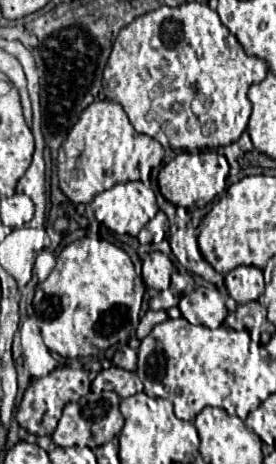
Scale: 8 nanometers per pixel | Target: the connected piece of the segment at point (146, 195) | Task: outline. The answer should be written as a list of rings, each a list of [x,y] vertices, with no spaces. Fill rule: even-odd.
[[[142,181],[118,183],[92,201],[96,219],[108,229],[126,235],[138,235],[138,231],[158,213],[156,204],[152,187],[146,187]]]

